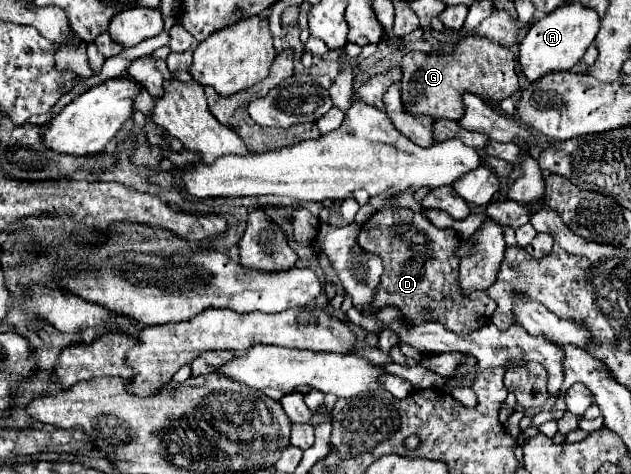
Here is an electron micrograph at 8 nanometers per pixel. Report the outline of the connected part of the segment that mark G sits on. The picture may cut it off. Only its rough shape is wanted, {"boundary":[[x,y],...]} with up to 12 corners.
{"boundary":[[484,35],[450,55],[408,51],[408,113],[458,121],[464,91],[520,89],[516,55]]}

